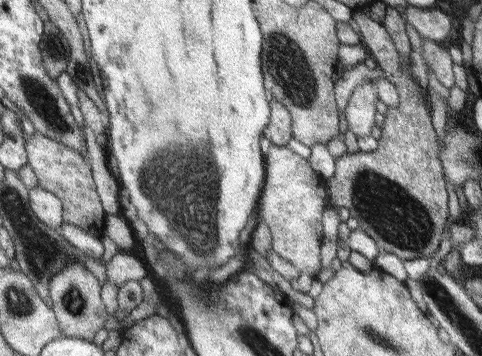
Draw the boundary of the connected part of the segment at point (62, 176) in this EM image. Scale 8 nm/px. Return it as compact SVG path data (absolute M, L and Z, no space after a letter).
M35 130L31 136L26 135L29 163L35 169L39 186L55 193L64 206L64 222L73 224L81 230L101 237L106 230L106 216L102 198L98 193L94 169L89 158L81 156L74 148L69 148L49 136Z

